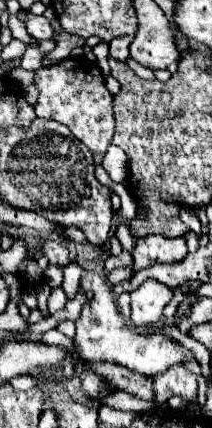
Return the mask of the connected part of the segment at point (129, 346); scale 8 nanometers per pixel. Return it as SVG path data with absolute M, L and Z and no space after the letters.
M83 271L81 287L85 289L87 303L83 305L81 317L75 321L77 333L73 337L73 351L79 357L83 357L87 361L119 363L141 375L157 375L157 373L167 371L171 365L183 363L187 357L195 357L191 349L187 349L181 341L177 341L173 337L167 337L161 333L141 335L139 331L128 327L118 311L113 291L107 285L103 275L97 275L93 271Z

